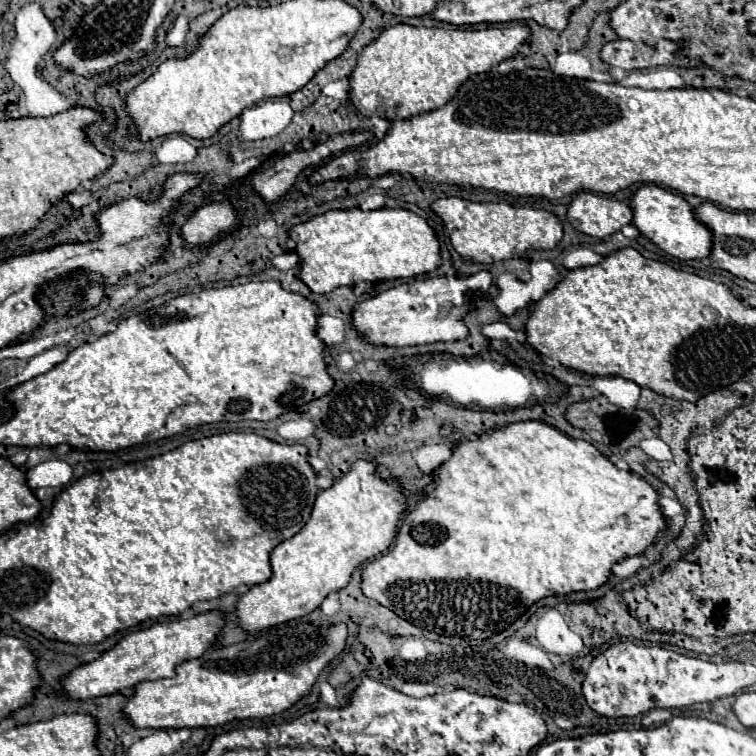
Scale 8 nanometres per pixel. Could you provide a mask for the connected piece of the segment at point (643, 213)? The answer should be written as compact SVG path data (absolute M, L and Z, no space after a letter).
M646 184L638 188L638 192L632 196L630 208L634 212L632 224L640 230L640 234L652 240L658 248L662 248L670 256L676 256L680 260L694 260L694 258L706 258L710 254L712 234L704 224L700 224L694 218L692 208L682 196L672 194L670 190L660 188L656 184Z

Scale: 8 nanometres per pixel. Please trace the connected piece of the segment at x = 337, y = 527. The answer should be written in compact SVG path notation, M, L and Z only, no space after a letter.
M354 462L346 476L318 494L306 526L272 550L272 578L264 584L252 586L238 598L238 628L248 634L258 634L314 612L328 594L346 588L356 566L382 554L392 544L404 510L406 500L396 482L386 484L378 480L372 462Z

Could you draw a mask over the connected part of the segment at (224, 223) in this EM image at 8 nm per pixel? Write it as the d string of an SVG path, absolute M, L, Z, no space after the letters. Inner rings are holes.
M212 202L194 212L194 216L182 226L182 238L190 246L212 242L224 230L234 226L234 210L228 202Z

